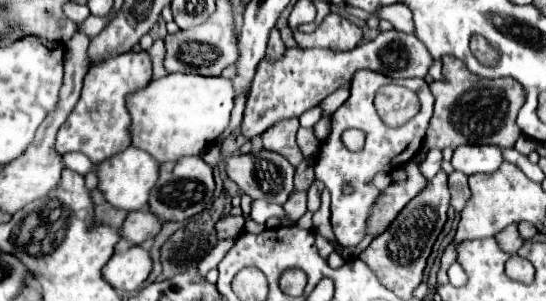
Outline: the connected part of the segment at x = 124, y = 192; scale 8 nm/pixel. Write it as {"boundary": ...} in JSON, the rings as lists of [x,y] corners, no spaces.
{"boundary":[[[128,146],[126,150],[118,152],[114,158],[106,158],[97,164],[92,163],[84,154],[77,152],[66,153],[62,159],[65,166],[71,166],[71,169],[74,167],[75,171],[81,175],[94,172],[98,176],[98,190],[102,192],[106,202],[112,204],[114,208],[120,208],[126,212],[144,210],[146,200],[148,200],[148,192],[154,186],[154,182],[158,180],[158,168],[160,168],[160,164],[150,154],[146,154],[134,146]]]}

